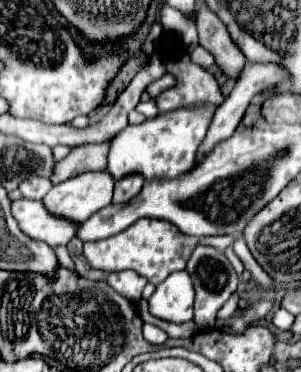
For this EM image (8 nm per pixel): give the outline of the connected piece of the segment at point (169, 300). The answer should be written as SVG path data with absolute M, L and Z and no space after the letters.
M187 271L171 273L149 297L149 311L167 321L185 323L193 319L195 287Z

